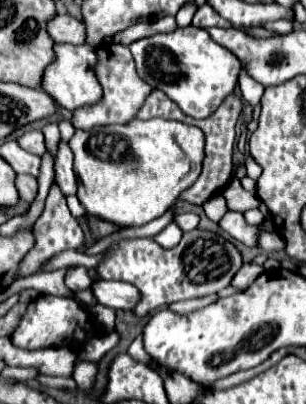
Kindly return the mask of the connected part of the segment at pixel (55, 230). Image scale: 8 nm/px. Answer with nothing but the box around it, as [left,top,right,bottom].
[21,183,83,277]

